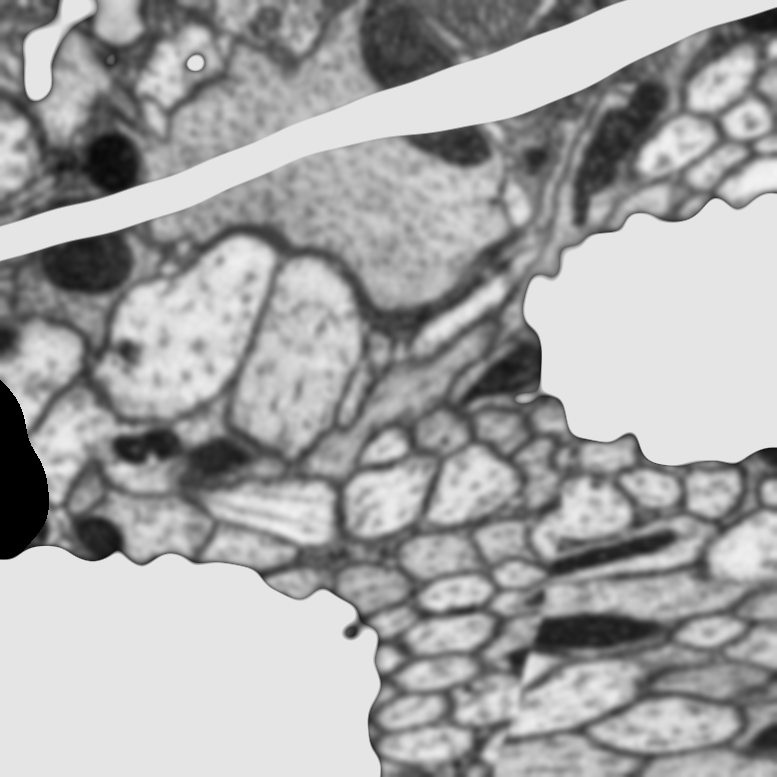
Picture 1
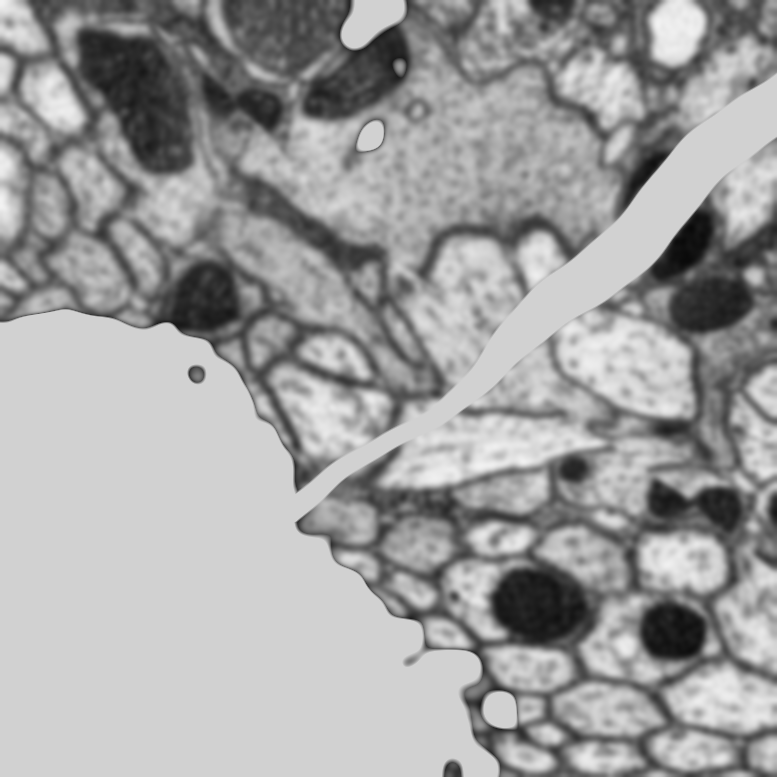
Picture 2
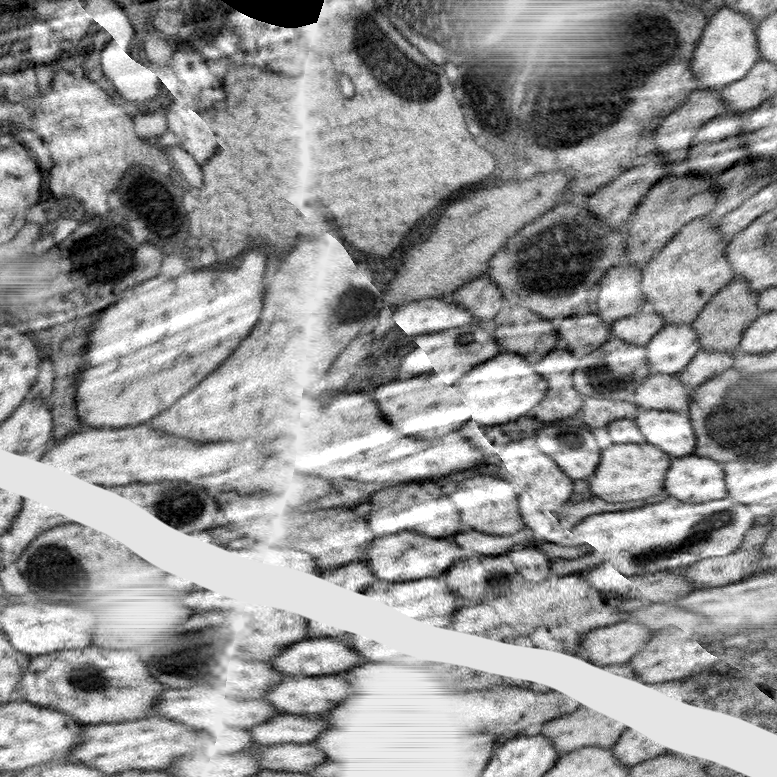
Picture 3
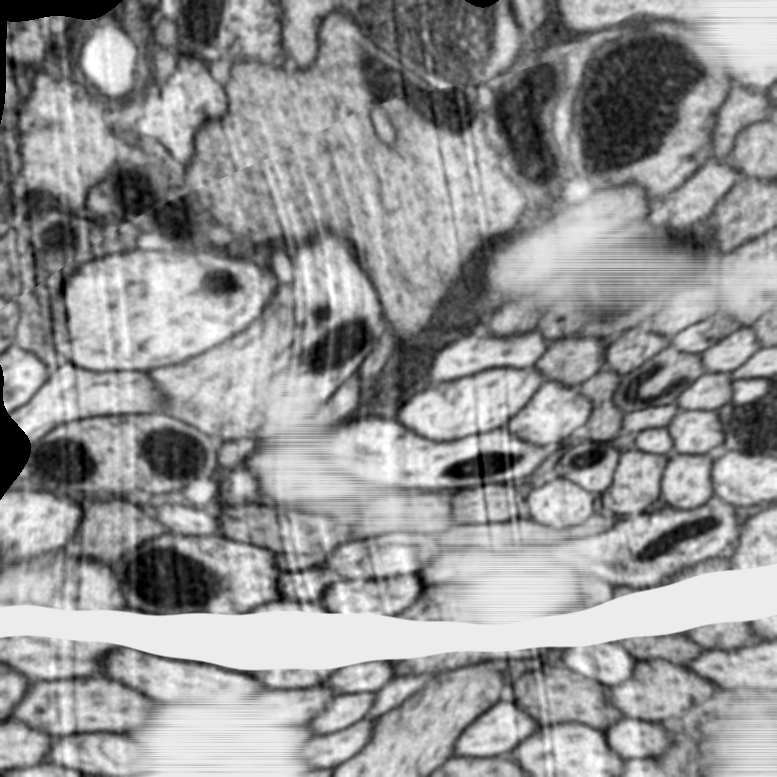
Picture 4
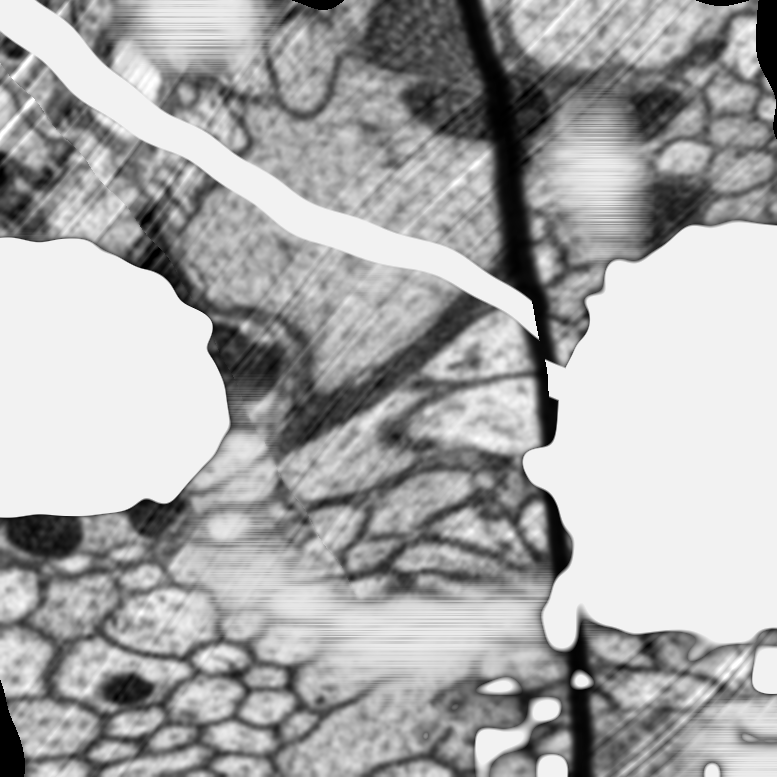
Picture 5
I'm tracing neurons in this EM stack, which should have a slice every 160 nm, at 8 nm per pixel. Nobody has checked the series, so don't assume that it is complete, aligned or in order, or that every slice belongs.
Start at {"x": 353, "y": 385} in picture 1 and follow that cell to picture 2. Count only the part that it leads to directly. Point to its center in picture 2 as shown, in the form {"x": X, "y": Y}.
{"x": 396, "y": 327}

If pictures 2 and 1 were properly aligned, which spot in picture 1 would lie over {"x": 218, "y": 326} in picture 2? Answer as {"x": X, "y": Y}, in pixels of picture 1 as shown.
{"x": 523, "y": 383}

